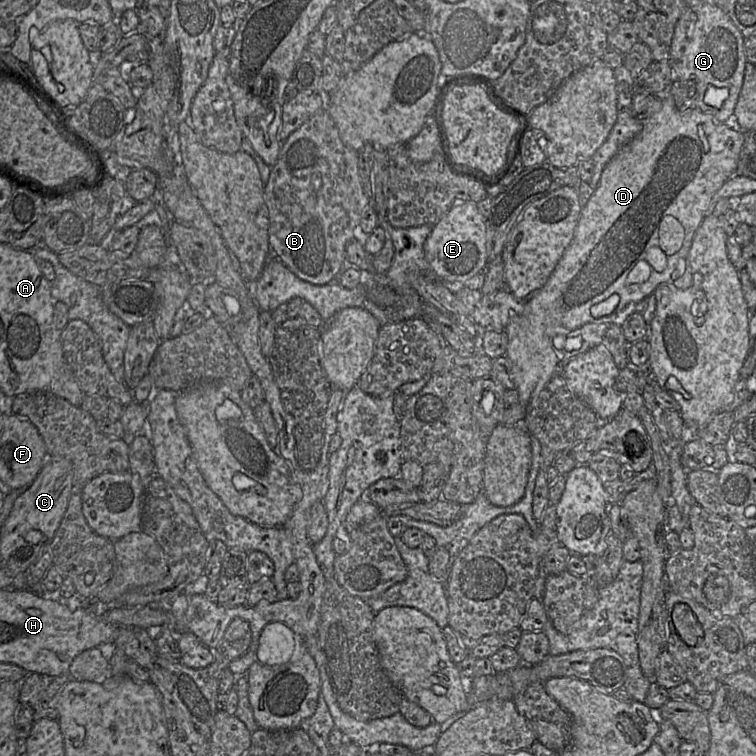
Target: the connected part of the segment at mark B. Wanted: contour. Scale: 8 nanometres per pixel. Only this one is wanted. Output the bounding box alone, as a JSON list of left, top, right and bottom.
[264,107,371,285]

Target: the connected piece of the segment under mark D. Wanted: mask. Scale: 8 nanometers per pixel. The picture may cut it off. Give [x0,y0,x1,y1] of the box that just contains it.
[505,92,744,407]

